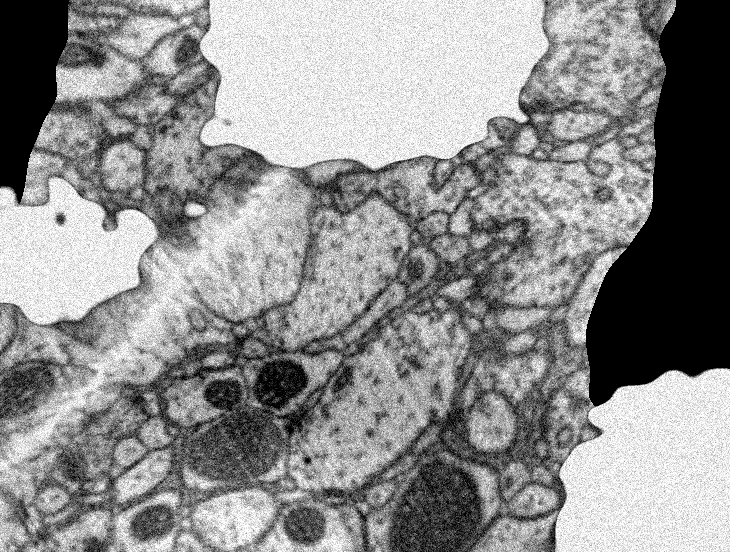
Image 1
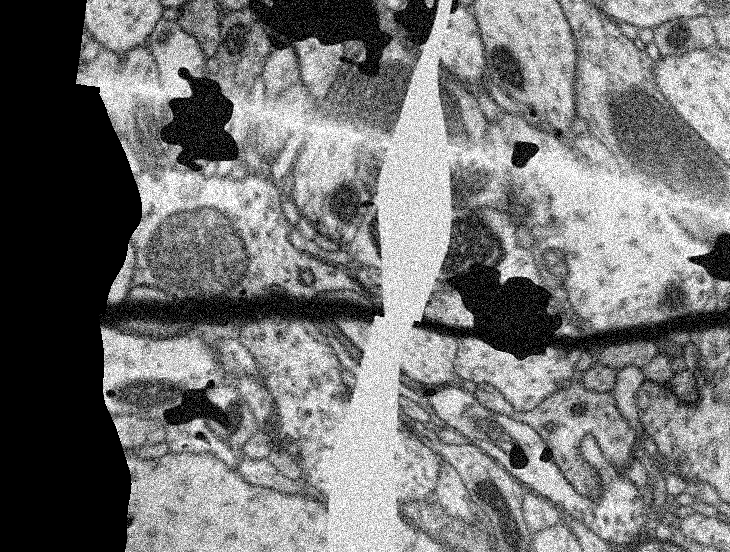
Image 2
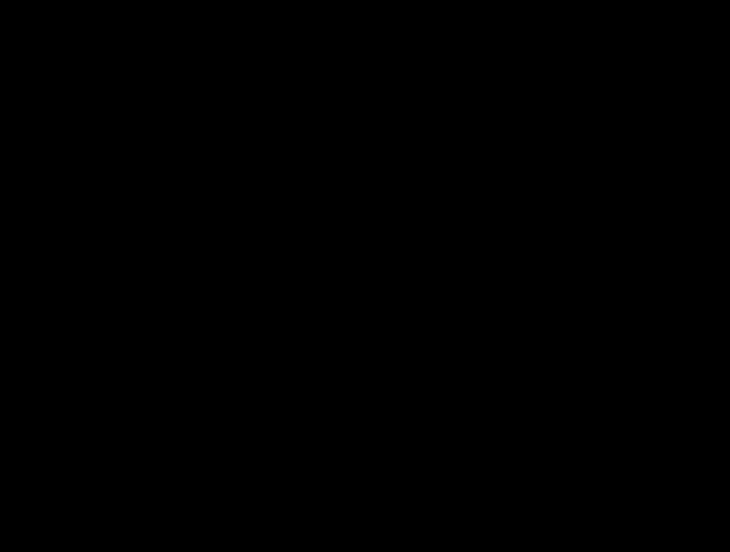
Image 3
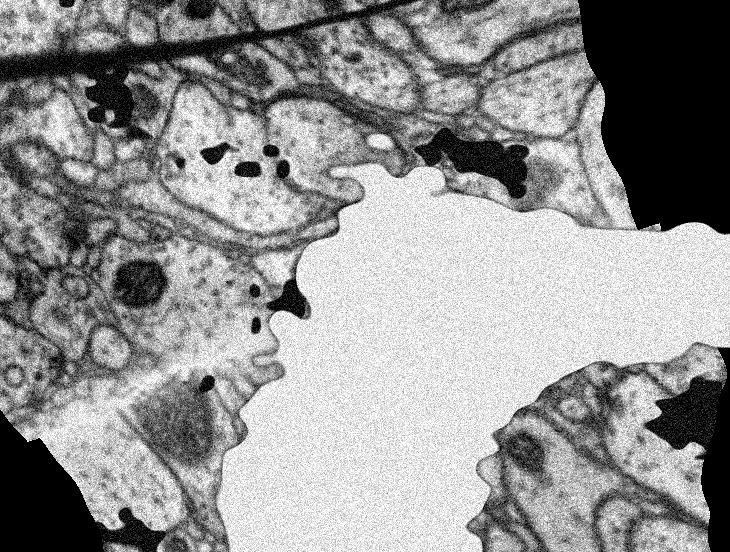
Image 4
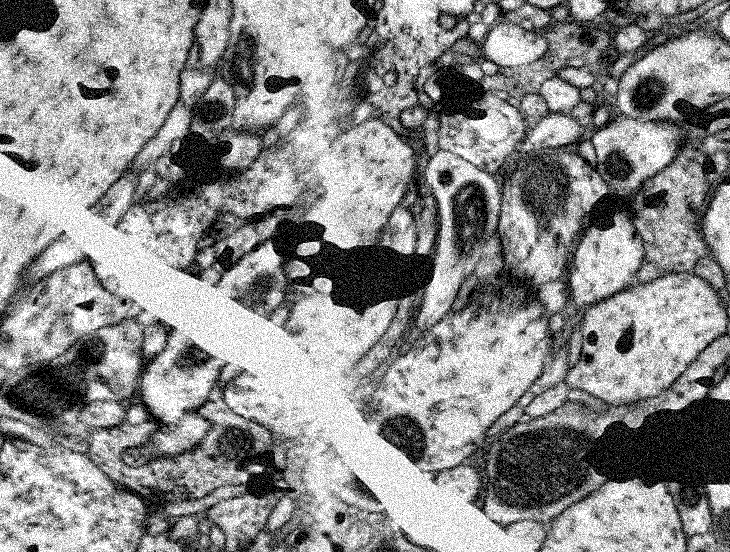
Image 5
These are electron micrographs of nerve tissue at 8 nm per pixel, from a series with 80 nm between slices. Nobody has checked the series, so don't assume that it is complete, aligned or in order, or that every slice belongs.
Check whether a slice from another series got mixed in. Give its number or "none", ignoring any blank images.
none

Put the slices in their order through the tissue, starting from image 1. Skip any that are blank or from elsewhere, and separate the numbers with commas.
1, 2, 4, 5

